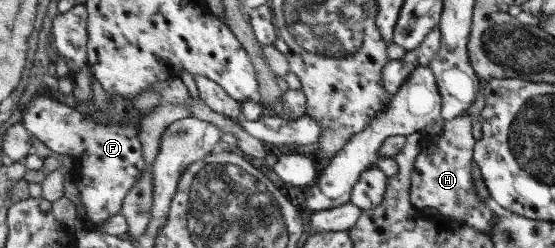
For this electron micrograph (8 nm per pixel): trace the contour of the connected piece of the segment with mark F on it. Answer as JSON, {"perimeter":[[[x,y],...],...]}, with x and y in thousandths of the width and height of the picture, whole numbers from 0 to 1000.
{"perimeter":[[[61,383],[36,492],[95,621],[115,621],[133,645],[137,665],[124,706],[146,766],[159,927],[186,935],[184,903],[220,855],[225,794],[252,734],[263,677],[259,581],[243,496],[178,500],[160,460],[121,427],[112,395],[94,383]]]}

